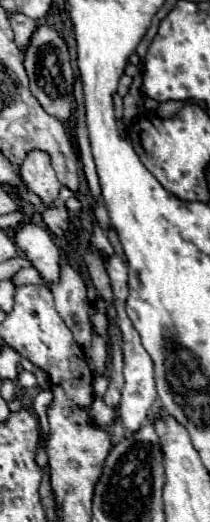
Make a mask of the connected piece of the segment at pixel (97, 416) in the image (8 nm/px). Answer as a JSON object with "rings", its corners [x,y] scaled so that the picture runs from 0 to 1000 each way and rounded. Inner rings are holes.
{"rings":[[[457,761],[448,772],[438,772],[438,791],[429,791],[429,799],[438,799],[438,807],[448,807],[457,814],[505,818],[505,814],[524,814],[524,810],[543,807],[543,784],[533,784],[524,776],[505,776],[486,761]]]}

